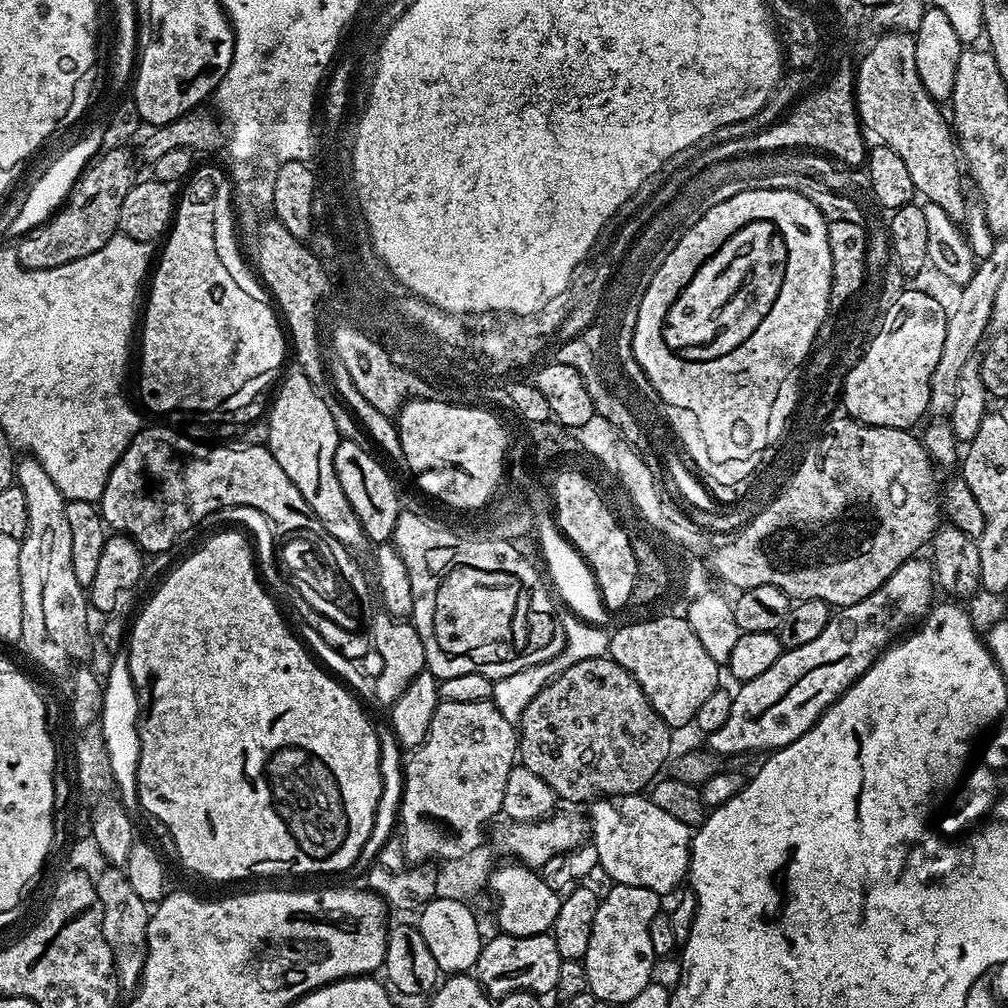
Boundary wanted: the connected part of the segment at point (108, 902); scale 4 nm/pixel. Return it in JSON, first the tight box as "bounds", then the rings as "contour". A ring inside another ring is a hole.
{"bounds":[95,866,149,993],"contour":[[[104,866],[100,876],[95,877],[95,882],[102,910],[100,925],[112,951],[112,961],[116,964],[114,979],[119,982],[125,993],[135,993],[148,953],[149,905],[145,904],[142,898],[138,898],[137,892],[131,888],[128,875],[124,873],[123,867]]]}

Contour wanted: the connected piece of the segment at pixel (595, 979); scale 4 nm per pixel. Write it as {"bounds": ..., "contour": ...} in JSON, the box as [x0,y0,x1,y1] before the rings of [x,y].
{"bounds":[584,884,661,1006],"contour":[[[612,884],[608,893],[600,896],[598,914],[594,914],[594,930],[590,930],[590,946],[584,955],[584,969],[588,979],[588,991],[593,996],[602,998],[614,1006],[626,1006],[648,984],[653,983],[652,963],[657,963],[658,957],[654,954],[654,946],[650,946],[650,922],[661,911],[661,893],[643,888],[642,886],[626,886]]]}

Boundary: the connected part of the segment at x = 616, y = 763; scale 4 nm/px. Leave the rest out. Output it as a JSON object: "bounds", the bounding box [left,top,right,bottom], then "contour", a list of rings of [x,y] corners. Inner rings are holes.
{"bounds":[518,656,674,805],"contour":[[[599,656],[569,664],[565,672],[555,676],[530,702],[530,706],[526,706],[518,725],[518,760],[527,770],[533,771],[542,778],[561,801],[569,800],[572,804],[585,803],[584,805],[587,805],[593,800],[609,796],[635,796],[643,793],[663,773],[660,771],[663,770],[664,763],[667,762],[668,755],[672,752],[672,736],[674,736],[673,729],[669,728],[664,719],[656,713],[654,706],[650,706],[642,686],[638,686],[638,682],[632,677],[631,672],[622,670],[622,666],[618,666],[618,662],[614,662],[608,656]]]}

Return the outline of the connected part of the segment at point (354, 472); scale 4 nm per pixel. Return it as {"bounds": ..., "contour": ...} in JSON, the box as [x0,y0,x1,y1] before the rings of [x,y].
{"bounds":[334,439,402,545],"contour":[[[341,439],[334,454],[334,470],[338,474],[338,482],[342,482],[342,491],[346,498],[350,498],[350,506],[354,506],[362,522],[369,541],[373,545],[387,544],[394,534],[394,526],[400,517],[402,505],[391,474],[367,452],[368,450],[365,445],[358,442]]]}

